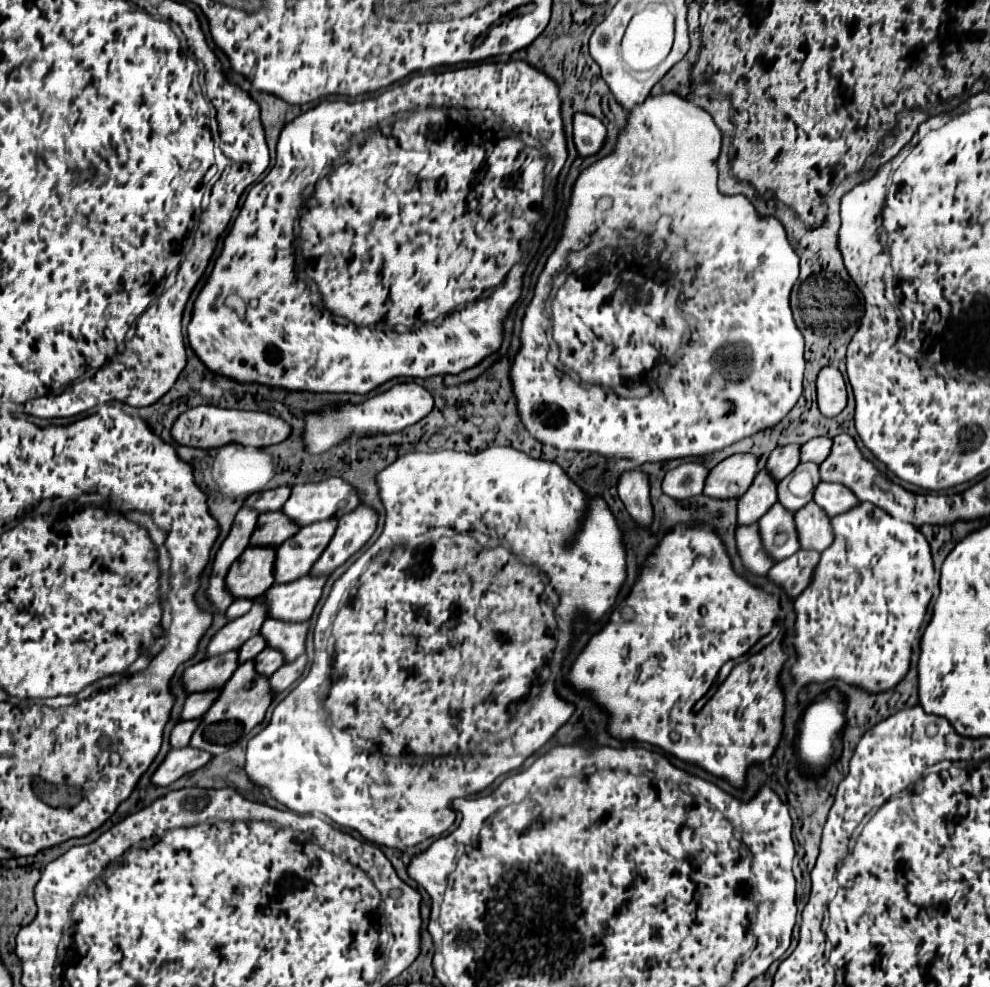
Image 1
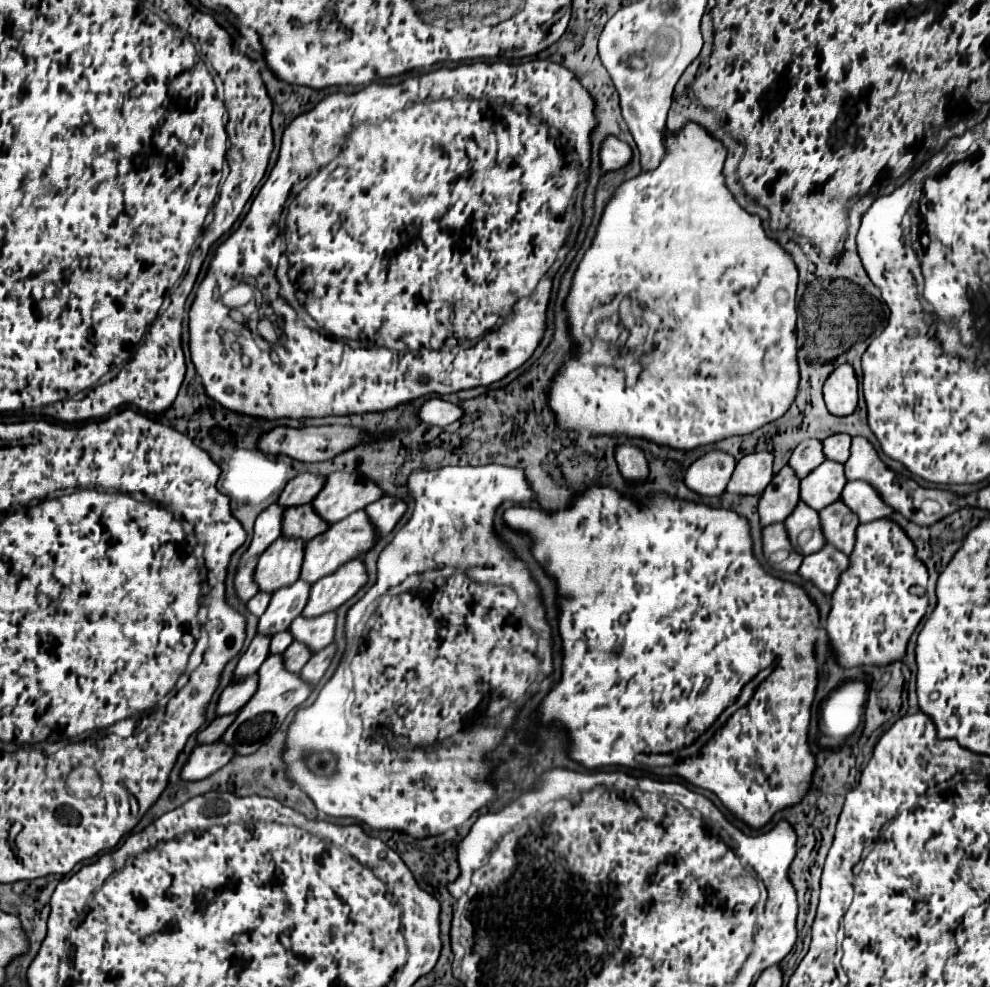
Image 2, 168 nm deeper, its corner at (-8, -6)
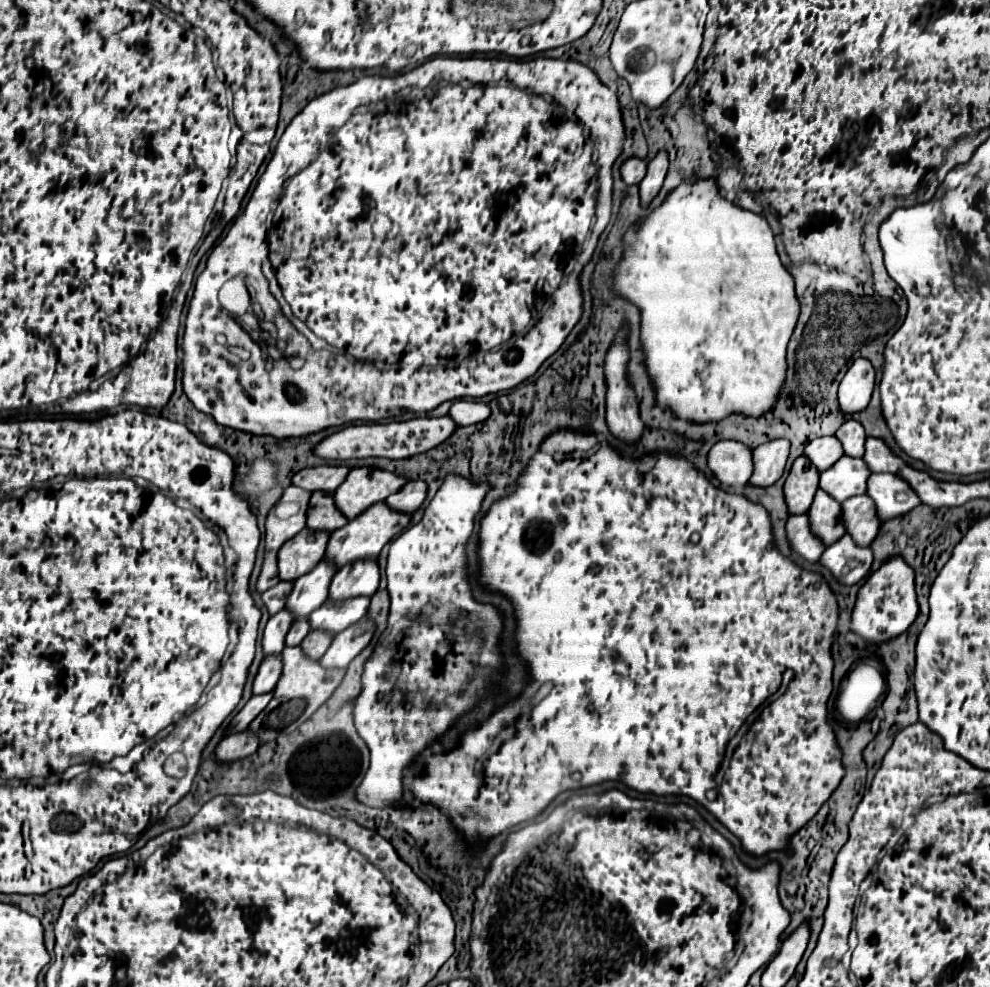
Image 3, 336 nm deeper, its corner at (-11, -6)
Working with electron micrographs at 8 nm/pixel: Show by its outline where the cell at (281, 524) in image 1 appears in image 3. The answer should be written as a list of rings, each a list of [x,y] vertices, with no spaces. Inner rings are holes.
[[[315,491],[309,501],[307,511],[307,527],[311,529],[325,529],[335,531],[347,523],[345,515],[335,507],[335,499],[331,499],[331,493]]]

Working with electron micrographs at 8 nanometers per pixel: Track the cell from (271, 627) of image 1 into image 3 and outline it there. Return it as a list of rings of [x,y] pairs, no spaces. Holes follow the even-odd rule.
[[[369,597],[345,599],[343,603],[325,601],[319,609],[315,609],[309,615],[311,629],[323,629],[329,631],[331,635],[337,635],[339,631],[355,625],[359,619],[365,617],[369,601],[371,601]]]

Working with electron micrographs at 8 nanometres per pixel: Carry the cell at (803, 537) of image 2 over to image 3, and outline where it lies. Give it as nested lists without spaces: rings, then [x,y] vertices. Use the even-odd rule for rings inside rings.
[[[821,489],[815,495],[815,501],[809,509],[811,531],[827,545],[835,543],[845,535],[845,525],[841,521],[841,503],[831,499],[831,495],[823,493]]]

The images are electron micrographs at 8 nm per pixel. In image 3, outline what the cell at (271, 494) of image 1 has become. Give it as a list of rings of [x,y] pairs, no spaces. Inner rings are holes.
[[[321,465],[321,467],[311,467],[303,469],[297,475],[293,475],[293,485],[303,487],[307,491],[327,491],[333,493],[339,483],[347,477],[347,471],[351,471],[345,465]]]

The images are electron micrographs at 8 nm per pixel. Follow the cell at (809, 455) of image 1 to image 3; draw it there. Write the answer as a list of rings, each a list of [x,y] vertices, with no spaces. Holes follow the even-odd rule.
[[[849,419],[841,425],[841,429],[837,431],[837,439],[843,443],[843,449],[845,449],[845,455],[849,457],[863,457],[863,451],[865,451],[865,429],[859,421],[855,419]]]

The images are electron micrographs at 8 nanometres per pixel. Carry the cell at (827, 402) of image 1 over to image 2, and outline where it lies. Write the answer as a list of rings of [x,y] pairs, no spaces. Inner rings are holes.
[[[850,365],[836,367],[824,383],[824,401],[832,415],[850,415],[858,405],[858,383]]]

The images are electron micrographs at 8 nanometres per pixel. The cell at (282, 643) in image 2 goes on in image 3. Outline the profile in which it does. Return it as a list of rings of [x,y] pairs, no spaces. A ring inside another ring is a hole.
[[[303,617],[303,619],[297,619],[297,621],[293,623],[293,627],[289,629],[285,643],[287,643],[289,647],[301,645],[301,641],[307,637],[307,633],[309,633],[309,631],[311,631],[311,627],[309,627],[309,623],[307,623],[307,617]]]

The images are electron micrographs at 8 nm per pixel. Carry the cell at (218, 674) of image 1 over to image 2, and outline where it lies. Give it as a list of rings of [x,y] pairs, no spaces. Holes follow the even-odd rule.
[[[256,635],[252,639],[250,647],[240,655],[240,659],[234,667],[234,677],[256,673],[260,669],[260,665],[264,663],[264,659],[268,657],[268,645],[270,645],[270,637]]]

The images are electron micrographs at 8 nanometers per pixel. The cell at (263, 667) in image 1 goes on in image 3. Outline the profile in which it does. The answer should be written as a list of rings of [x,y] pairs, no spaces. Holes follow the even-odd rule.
[[[309,631],[309,635],[303,639],[301,647],[303,647],[303,653],[311,659],[321,659],[325,655],[325,651],[329,649],[333,641],[333,635],[331,633],[325,633],[325,631]]]

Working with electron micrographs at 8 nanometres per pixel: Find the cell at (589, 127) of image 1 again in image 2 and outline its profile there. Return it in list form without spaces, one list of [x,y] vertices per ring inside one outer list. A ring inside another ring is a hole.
[[[608,137],[604,139],[602,147],[600,147],[600,165],[602,171],[616,171],[620,167],[624,167],[632,157],[632,149],[628,147],[628,143]]]

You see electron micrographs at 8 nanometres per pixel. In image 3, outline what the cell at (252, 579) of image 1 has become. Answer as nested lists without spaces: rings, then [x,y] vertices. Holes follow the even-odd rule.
[[[303,529],[289,539],[279,551],[279,577],[283,581],[295,581],[309,573],[323,559],[329,535],[327,531]]]

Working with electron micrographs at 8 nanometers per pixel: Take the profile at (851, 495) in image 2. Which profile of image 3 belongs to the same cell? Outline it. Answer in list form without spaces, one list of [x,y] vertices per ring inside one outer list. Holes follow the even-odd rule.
[[[873,473],[867,481],[867,495],[875,501],[877,513],[883,521],[905,515],[919,505],[919,497],[911,491],[905,479],[891,473]]]

